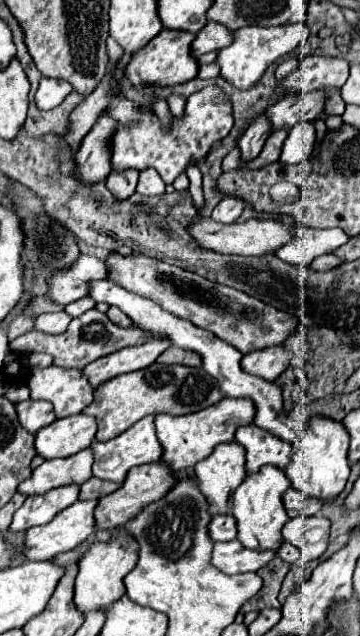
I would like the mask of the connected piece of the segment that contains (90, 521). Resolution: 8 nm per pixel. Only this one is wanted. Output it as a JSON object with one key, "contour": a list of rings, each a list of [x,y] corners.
{"contour":[[[78,500],[76,504],[68,506],[60,516],[54,516],[48,524],[32,526],[26,532],[26,558],[28,560],[50,560],[52,556],[78,548],[88,536],[94,532],[94,508],[98,506],[98,500]]]}

